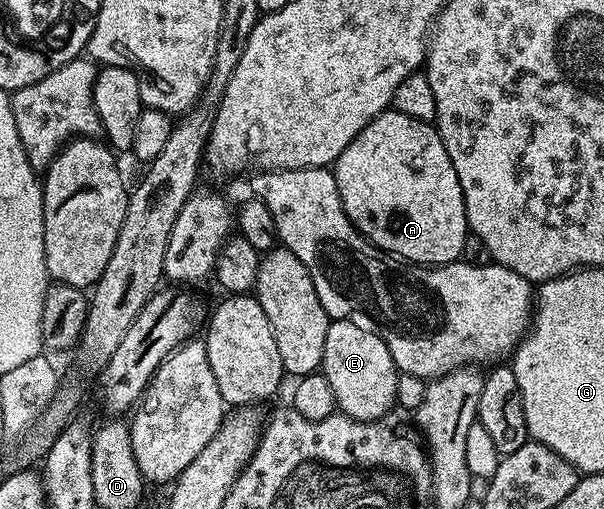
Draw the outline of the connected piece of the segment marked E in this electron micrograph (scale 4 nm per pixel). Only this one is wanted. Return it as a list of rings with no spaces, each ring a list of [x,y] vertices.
[[[350,319],[331,320],[326,329],[326,345],[322,349],[320,371],[330,381],[337,408],[352,419],[382,419],[396,402],[397,369],[390,349],[378,333],[354,325]]]

